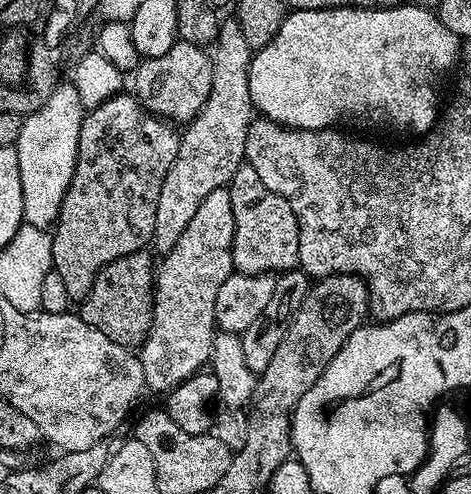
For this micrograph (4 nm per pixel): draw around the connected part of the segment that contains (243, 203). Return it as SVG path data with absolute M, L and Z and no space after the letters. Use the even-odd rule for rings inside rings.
M243 162L242 167L236 169L236 173L228 185L228 190L234 218L234 240L232 241L234 271L244 275L269 275L295 270L298 267L300 233L296 213L292 213L292 205L288 205L288 201L284 201L284 197L272 193L272 189L268 189L268 185L264 185L264 181L260 181L256 169L252 169L252 165L247 162Z

